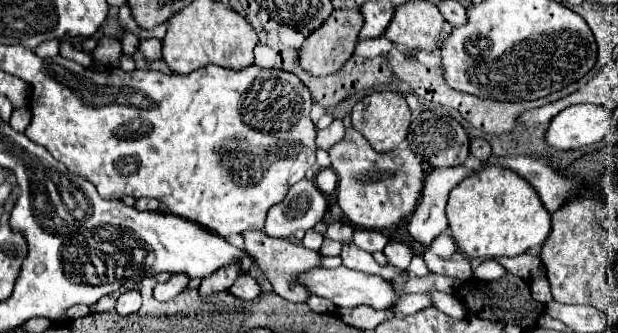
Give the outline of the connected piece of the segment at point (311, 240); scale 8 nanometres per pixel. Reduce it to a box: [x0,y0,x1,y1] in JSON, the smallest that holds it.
[302,229,324,251]

